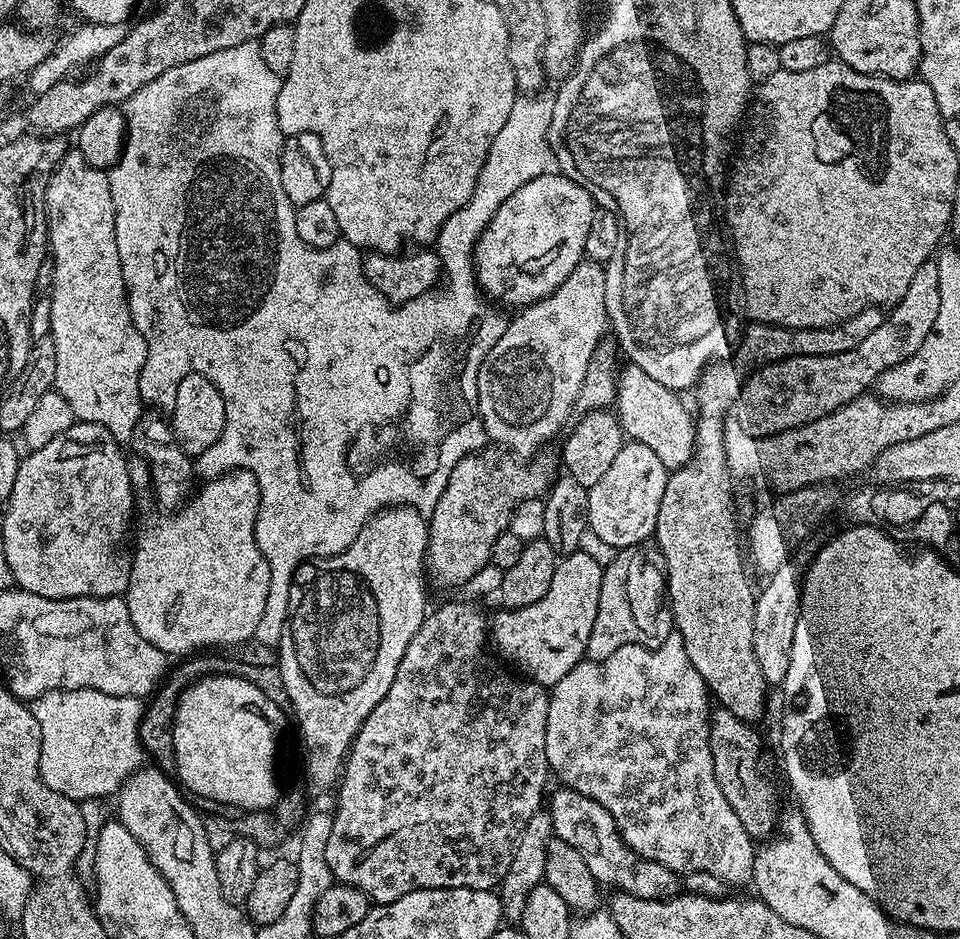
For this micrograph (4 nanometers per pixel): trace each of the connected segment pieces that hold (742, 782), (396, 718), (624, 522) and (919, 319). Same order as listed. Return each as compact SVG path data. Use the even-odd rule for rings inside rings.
M719 706L711 709L708 717L708 737L710 738L710 754L714 766L714 778L718 782L718 790L722 790L726 802L730 802L730 810L738 814L738 822L751 836L753 841L763 842L775 833L782 815L780 796L760 761L760 736L747 720L730 714L730 710Z
M456 600L453 604L444 604L427 613L414 638L410 638L410 646L406 646L406 654L402 654L402 662L398 662L398 674L394 674L394 682L390 682L390 690L386 690L386 698L370 710L370 714L362 722L358 734L352 739L352 747L344 762L342 775L338 781L340 793L336 796L336 808L332 812L333 829L330 830L326 844L326 863L332 871L333 881L349 884L364 893L373 905L389 904L402 894L410 894L414 890L430 890L431 888L469 888L470 890L492 890L500 883L500 879L510 870L510 858L514 858L514 846L520 837L522 826L532 815L541 809L545 801L544 787L550 781L550 769L546 758L546 718L548 717L549 689L542 684L521 678L519 675L507 676L492 665L488 657L490 652L490 620L479 608L479 603L463 604Z
M626 442L614 458L606 475L588 490L590 510L588 527L602 542L610 542L617 550L643 545L644 539L656 531L658 506L662 506L662 493L666 491L670 470L650 450L635 442Z
M931 259L922 262L922 266L918 266L906 294L902 294L900 301L885 315L882 326L878 326L878 330L874 330L874 334L870 334L854 350L829 356L799 356L798 358L773 360L759 365L753 371L756 373L753 376L751 373L745 379L744 385L740 387L740 397L734 405L734 419L740 423L742 430L746 430L751 436L773 436L779 432L802 426L806 422L814 422L846 406L854 398L865 395L883 372L898 366L898 362L906 362L906 358L916 353L918 346L926 342L926 334L930 334L938 318L938 306L942 306L942 289L938 286L936 260Z

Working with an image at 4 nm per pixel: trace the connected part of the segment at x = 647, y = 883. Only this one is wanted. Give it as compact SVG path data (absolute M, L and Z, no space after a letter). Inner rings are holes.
M560 786L557 789L553 796L551 793L546 804L555 839L566 842L566 846L573 850L578 850L582 862L590 866L590 874L594 874L597 884L609 884L616 888L612 890L647 900L663 900L681 891L682 880L677 873L664 864L637 856L636 851L628 847L628 843L617 832L614 818L608 813L606 806L586 798L586 794L578 794L572 788Z

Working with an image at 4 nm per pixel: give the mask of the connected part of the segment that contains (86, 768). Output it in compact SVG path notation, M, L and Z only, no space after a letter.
M66 690L47 692L31 705L38 718L38 730L42 730L40 747L40 777L50 790L58 790L66 798L77 802L100 802L103 796L119 793L120 785L145 763L146 753L140 743L140 720L146 704L139 696L115 696L102 694L102 690Z

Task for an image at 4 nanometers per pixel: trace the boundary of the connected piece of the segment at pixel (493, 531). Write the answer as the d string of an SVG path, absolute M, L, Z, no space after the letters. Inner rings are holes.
M485 446L478 452L470 452L450 470L450 478L446 482L446 490L442 490L442 498L438 498L438 506L427 517L428 521L428 555L426 568L432 572L448 588L467 585L478 570L490 563L491 547L498 536L508 531L508 523L514 510L522 502L535 496L543 497L551 488L553 480L558 475L558 460L552 456L540 454L531 462L521 462L513 458L499 446Z

